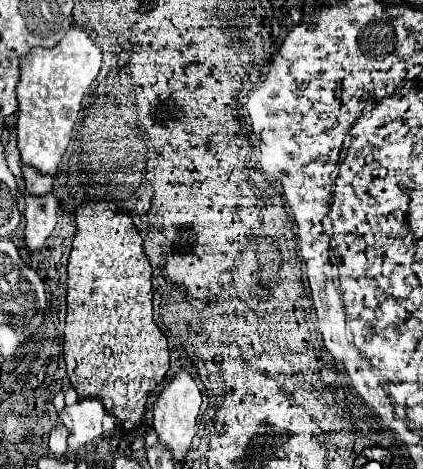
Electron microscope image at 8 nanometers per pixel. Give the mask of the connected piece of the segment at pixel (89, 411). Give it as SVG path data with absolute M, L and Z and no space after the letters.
M80 399L74 405L66 405L60 413L62 423L68 427L68 449L78 453L88 441L102 435L102 419L106 409L100 399Z

